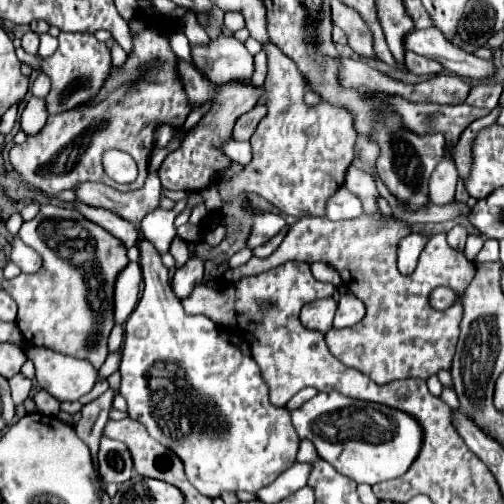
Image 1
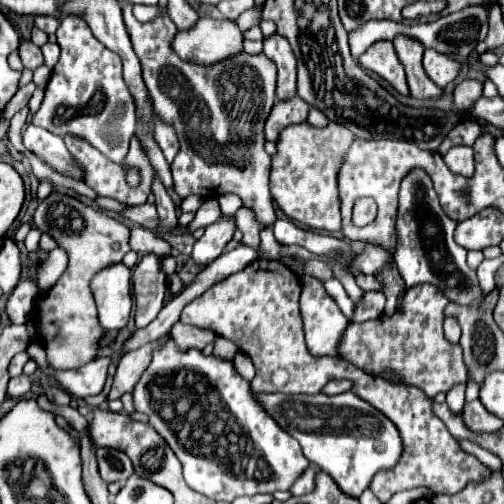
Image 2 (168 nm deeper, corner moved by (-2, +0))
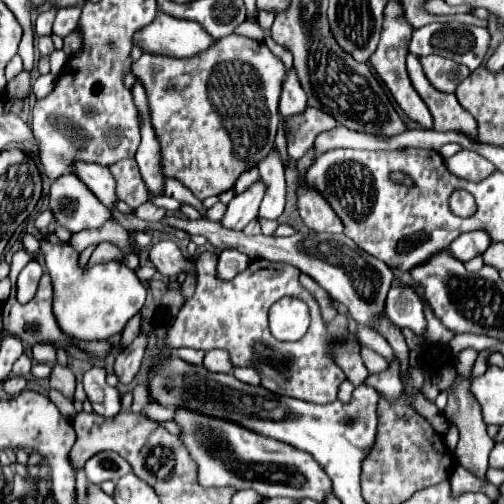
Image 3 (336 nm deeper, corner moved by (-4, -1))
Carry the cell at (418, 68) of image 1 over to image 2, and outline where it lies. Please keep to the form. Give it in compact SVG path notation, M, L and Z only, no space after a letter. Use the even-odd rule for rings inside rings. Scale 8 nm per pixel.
M425 50L423 54L423 68L427 72L427 76L437 84L437 86L445 86L451 80L455 80L455 76L459 74L461 66L453 60L449 60L447 56L439 54L437 50Z

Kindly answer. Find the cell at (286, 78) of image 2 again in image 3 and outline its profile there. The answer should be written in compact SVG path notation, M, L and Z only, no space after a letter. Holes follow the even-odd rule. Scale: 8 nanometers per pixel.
M289 71L287 73L287 79L283 83L283 91L281 91L279 113L283 117L293 117L293 115L299 115L305 109L307 109L307 95L301 89L295 71Z

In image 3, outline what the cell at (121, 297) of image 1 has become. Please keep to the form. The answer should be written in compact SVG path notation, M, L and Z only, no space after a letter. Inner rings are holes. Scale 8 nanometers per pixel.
M43 241L41 251L45 255L47 273L51 273L53 279L53 313L65 333L85 341L115 339L123 333L127 321L143 307L147 291L135 271L127 265L109 261L81 271L79 251L71 245L53 245Z

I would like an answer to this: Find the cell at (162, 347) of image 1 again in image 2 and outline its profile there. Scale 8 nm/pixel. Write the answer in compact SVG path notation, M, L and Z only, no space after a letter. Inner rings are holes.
M171 334L153 350L151 362L135 384L131 396L135 410L149 418L149 424L171 446L183 464L183 478L187 486L207 498L231 502L237 496L289 490L297 476L309 466L307 458L303 458L299 442L295 442L295 438L291 438L267 414L267 410L263 410L263 404L255 398L249 382L235 370L233 360L215 354L205 356L197 348L181 350Z

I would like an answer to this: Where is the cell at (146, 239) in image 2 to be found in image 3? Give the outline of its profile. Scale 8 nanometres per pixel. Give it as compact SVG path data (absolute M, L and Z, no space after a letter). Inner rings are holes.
M161 241L161 243L151 245L149 257L151 257L155 269L165 279L173 279L179 273L185 273L185 275L195 273L195 263L191 259L183 257L183 253L179 251L179 247L173 241Z

